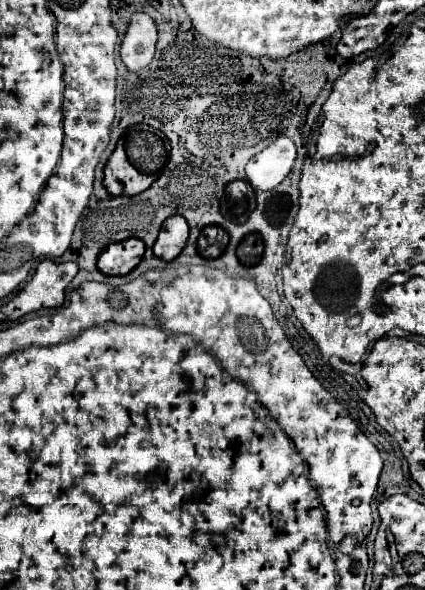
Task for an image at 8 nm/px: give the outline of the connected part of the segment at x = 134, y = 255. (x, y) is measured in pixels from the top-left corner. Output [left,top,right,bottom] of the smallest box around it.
[98,239,144,275]

